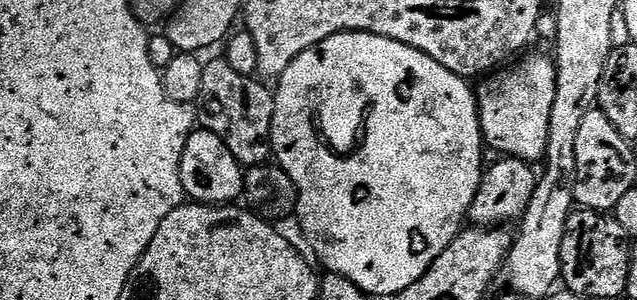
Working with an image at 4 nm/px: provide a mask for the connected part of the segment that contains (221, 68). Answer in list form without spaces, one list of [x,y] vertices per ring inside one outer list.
[[[208,60],[202,74],[202,90],[196,99],[198,124],[205,132],[218,134],[226,142],[226,150],[245,169],[269,163],[272,156],[272,123],[276,97],[273,89],[259,79],[237,74],[225,60]]]

